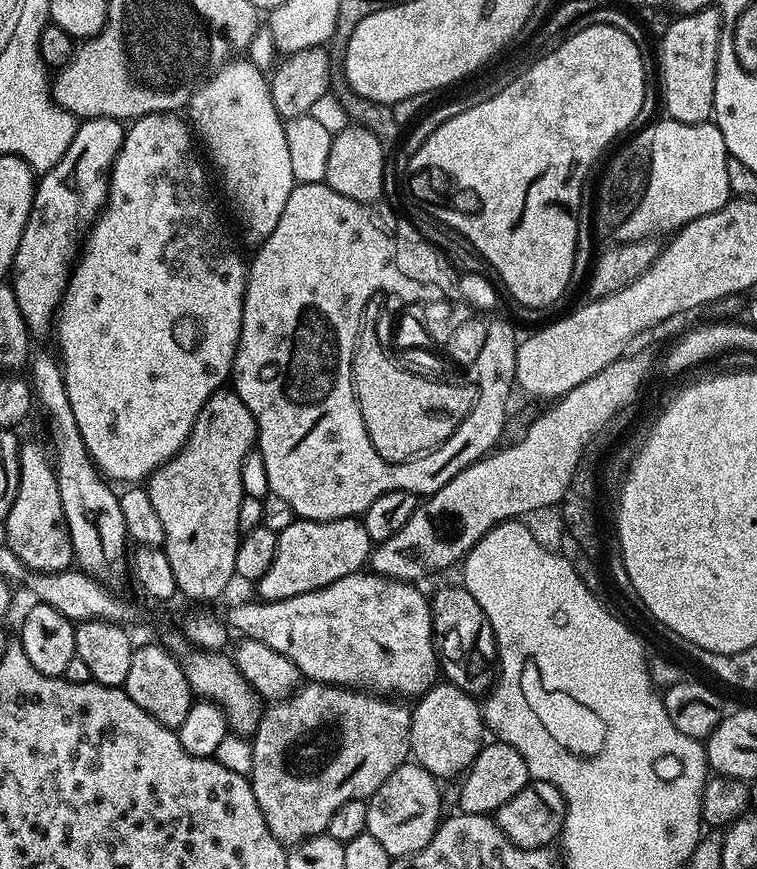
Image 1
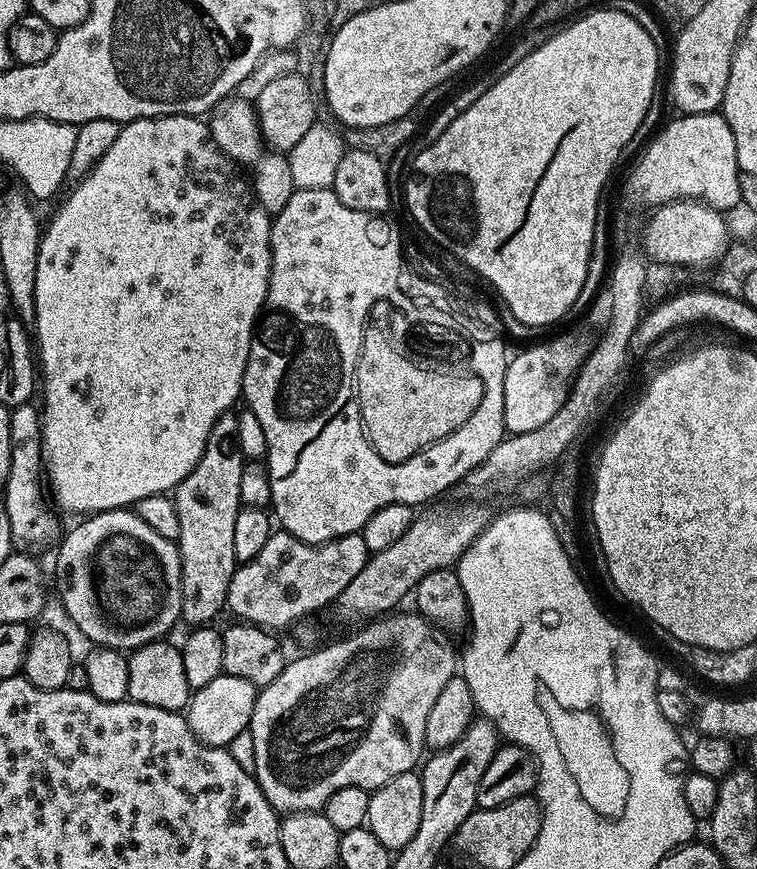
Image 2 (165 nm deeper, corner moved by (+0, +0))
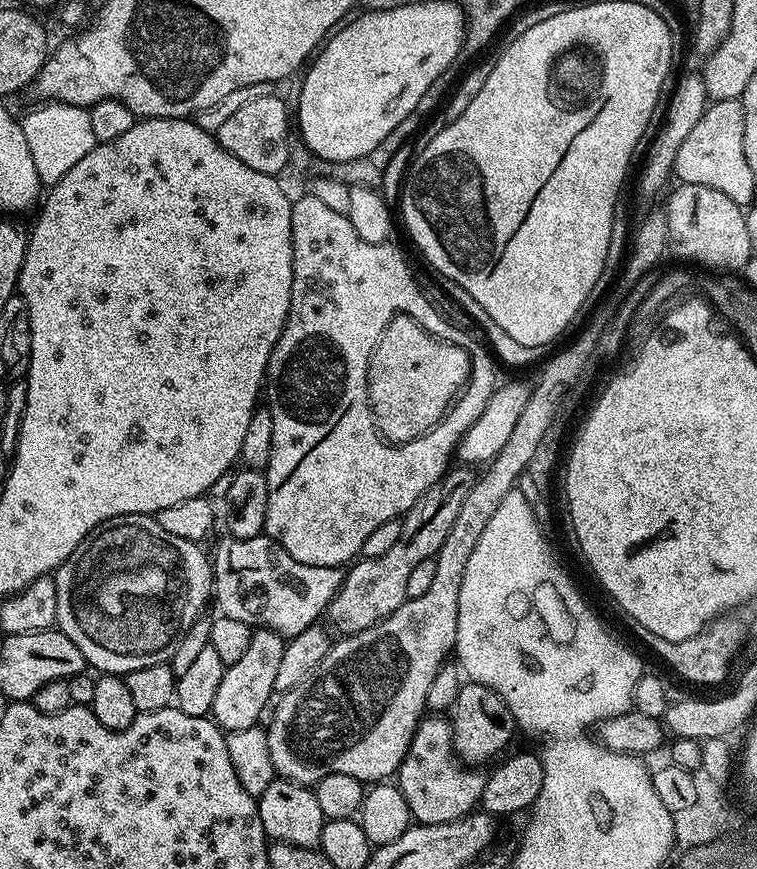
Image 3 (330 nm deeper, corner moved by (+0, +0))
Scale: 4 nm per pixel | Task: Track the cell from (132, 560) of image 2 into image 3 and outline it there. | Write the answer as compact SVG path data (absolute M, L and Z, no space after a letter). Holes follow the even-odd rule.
M131 512L128 516L110 518L106 524L100 524L94 530L90 530L90 534L86 534L86 538L82 538L82 542L78 542L74 554L70 554L70 558L66 558L66 562L62 562L56 569L54 579L58 590L58 614L55 627L62 634L66 634L66 638L70 638L70 642L74 642L74 646L78 646L78 650L82 650L85 665L89 669L97 668L92 670L100 674L125 677L134 670L142 670L142 666L169 663L178 642L190 630L190 626L194 626L194 622L201 619L203 612L200 611L210 604L210 597L214 592L210 556L202 549L200 544L190 542L186 538L178 538L167 530L162 530L162 526L158 526L155 515L139 516L138 513Z

